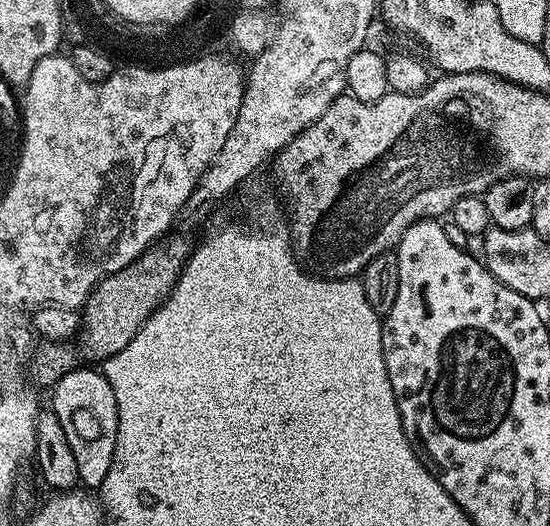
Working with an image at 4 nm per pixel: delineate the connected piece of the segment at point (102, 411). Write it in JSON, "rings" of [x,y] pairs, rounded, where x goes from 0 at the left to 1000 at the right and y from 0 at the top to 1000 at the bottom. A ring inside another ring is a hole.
{"rings":[[[138,700],[111,715],[111,722],[91,743],[89,776],[100,785],[104,798],[111,798],[111,814],[118,814],[125,852],[133,852],[133,869],[140,875],[145,918],[158,928],[180,928],[185,926],[191,905],[198,905],[198,882],[205,882],[213,852],[213,753],[205,753],[205,738],[198,738],[198,722],[185,707],[178,702],[151,702]]]}

